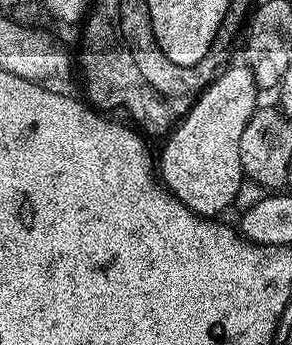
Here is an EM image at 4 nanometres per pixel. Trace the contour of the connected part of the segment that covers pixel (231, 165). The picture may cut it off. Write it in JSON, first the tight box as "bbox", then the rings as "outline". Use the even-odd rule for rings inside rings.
{"bbox":[157,64,260,218],"outline":[[[231,64],[227,71],[220,76],[206,92],[199,95],[193,104],[193,108],[174,130],[166,135],[167,143],[163,151],[157,154],[157,174],[167,191],[174,198],[181,200],[185,208],[192,210],[194,214],[200,214],[203,218],[215,218],[222,210],[231,210],[235,205],[235,197],[238,189],[245,181],[243,165],[241,164],[241,132],[245,132],[245,124],[255,115],[260,87],[255,84],[255,77],[250,65],[236,66]]]}

